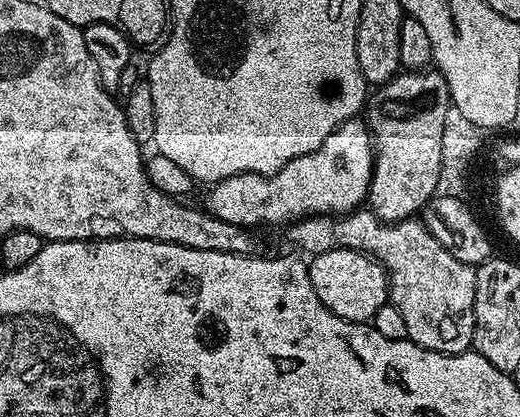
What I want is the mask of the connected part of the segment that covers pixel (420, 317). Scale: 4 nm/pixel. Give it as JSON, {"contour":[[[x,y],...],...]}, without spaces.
{"contour":[[[368,209],[350,211],[348,215],[334,217],[332,215],[310,215],[288,224],[289,239],[306,256],[322,255],[334,251],[337,247],[349,247],[353,251],[363,251],[373,256],[385,269],[389,279],[389,302],[399,309],[403,321],[407,325],[409,340],[423,349],[431,349],[435,353],[458,355],[470,350],[475,333],[475,277],[477,267],[456,260],[448,249],[440,244],[429,232],[420,218],[404,219],[398,223],[384,223],[379,216]]]}

